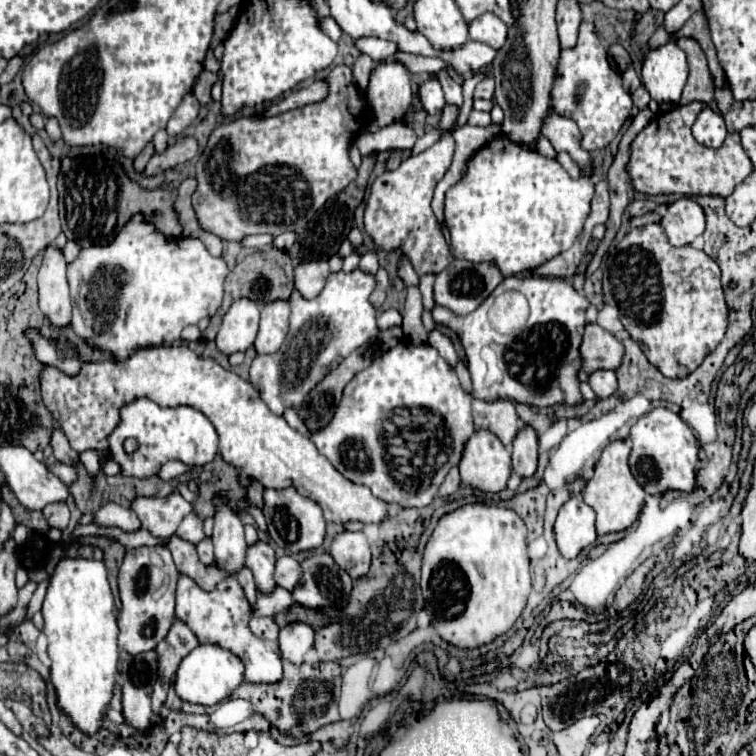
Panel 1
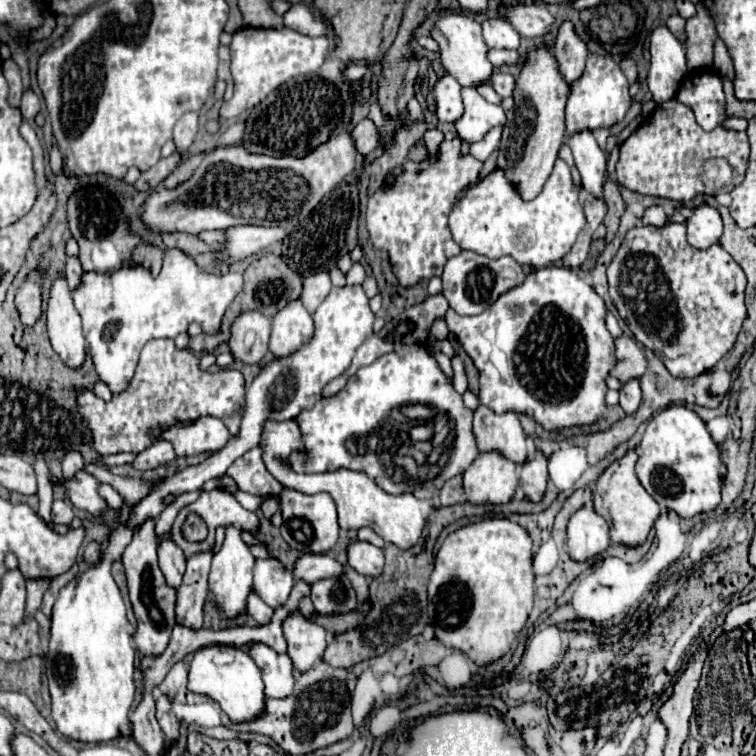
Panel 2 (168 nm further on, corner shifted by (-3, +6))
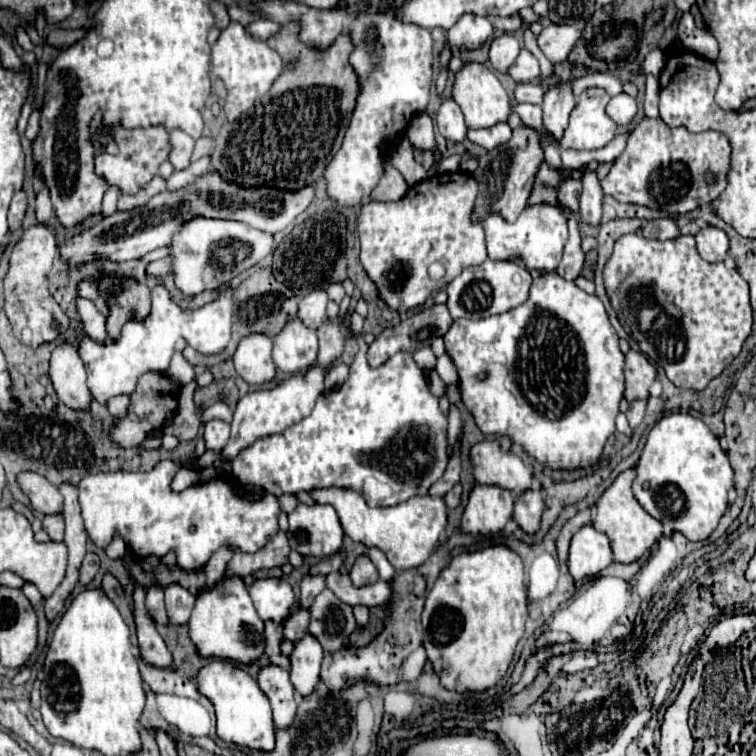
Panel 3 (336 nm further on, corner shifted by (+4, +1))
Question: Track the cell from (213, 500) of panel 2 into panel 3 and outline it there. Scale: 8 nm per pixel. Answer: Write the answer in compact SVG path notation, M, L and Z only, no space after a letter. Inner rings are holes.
M163 460L149 472L97 472L85 476L77 490L89 538L99 548L105 548L113 534L119 532L127 546L137 552L137 558L149 552L161 558L169 550L175 550L181 568L201 568L221 544L231 544L239 552L257 552L279 530L277 516L281 508L277 496L265 494L261 500L249 502L227 478L215 478L173 494L169 482L179 468L171 460Z

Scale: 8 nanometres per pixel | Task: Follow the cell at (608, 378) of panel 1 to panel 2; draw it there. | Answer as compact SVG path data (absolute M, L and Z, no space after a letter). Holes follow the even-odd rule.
M636 379L624 383L624 387L620 389L620 407L622 407L628 415L632 415L632 413L638 411L640 403L642 403L642 389L640 389L640 383L638 383Z

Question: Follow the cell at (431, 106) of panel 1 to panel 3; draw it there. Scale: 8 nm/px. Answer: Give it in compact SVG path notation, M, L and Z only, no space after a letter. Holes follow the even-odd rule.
M443 100L439 112L437 112L437 128L439 132L453 142L465 140L465 120L461 114L461 108L453 100Z

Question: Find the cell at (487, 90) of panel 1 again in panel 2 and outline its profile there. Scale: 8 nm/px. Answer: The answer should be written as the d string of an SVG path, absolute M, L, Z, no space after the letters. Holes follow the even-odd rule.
M494 73L492 75L492 87L496 89L498 95L510 97L514 93L514 87L516 87L516 77L510 73Z

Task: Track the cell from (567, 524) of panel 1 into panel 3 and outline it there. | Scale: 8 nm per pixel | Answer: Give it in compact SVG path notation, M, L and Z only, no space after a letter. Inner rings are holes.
M585 524L573 534L567 566L575 580L599 574L611 562L613 562L613 554L611 554L609 538L603 532L595 530L591 524Z

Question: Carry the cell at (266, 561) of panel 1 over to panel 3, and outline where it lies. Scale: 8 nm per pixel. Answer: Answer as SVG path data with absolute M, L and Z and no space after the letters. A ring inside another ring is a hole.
M285 578L255 580L249 586L249 594L261 620L273 620L277 624L287 618L291 606L295 604L293 590Z

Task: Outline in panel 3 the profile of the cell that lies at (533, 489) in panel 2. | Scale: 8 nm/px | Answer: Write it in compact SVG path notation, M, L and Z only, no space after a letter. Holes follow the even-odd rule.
M525 490L515 498L513 518L525 532L529 534L537 532L539 522L541 522L541 512L543 512L541 490Z

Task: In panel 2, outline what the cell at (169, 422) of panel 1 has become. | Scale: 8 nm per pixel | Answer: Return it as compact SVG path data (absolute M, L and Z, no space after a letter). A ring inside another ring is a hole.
M200 417L192 423L178 423L174 429L168 429L160 439L168 439L174 445L176 455L196 455L204 451L218 451L228 443L232 433L218 417Z

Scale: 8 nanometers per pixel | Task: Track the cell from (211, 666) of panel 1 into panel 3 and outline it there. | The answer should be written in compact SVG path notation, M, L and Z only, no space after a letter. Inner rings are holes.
M211 660L197 674L197 690L211 700L217 714L217 736L225 742L243 744L257 750L273 750L275 724L271 718L271 706L261 692L257 680L231 660Z

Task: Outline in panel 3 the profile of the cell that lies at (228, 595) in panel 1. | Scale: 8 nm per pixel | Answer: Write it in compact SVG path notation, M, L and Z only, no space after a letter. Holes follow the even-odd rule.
M275 664L263 666L257 674L257 682L271 702L275 726L287 728L293 722L293 716L297 710L297 696L289 680L289 670Z

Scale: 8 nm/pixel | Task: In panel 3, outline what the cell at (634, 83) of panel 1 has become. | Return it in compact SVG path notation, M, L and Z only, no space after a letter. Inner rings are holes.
M625 92L617 94L615 98L611 98L611 102L607 104L607 114L617 122L617 124L629 124L633 120L637 112L637 104L635 98L627 96Z

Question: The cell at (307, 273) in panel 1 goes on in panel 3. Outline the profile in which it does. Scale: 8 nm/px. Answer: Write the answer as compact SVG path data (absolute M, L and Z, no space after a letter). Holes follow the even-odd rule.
M313 290L307 296L299 300L299 320L309 328L319 328L323 320L327 318L325 306L327 306L327 292L325 290Z

